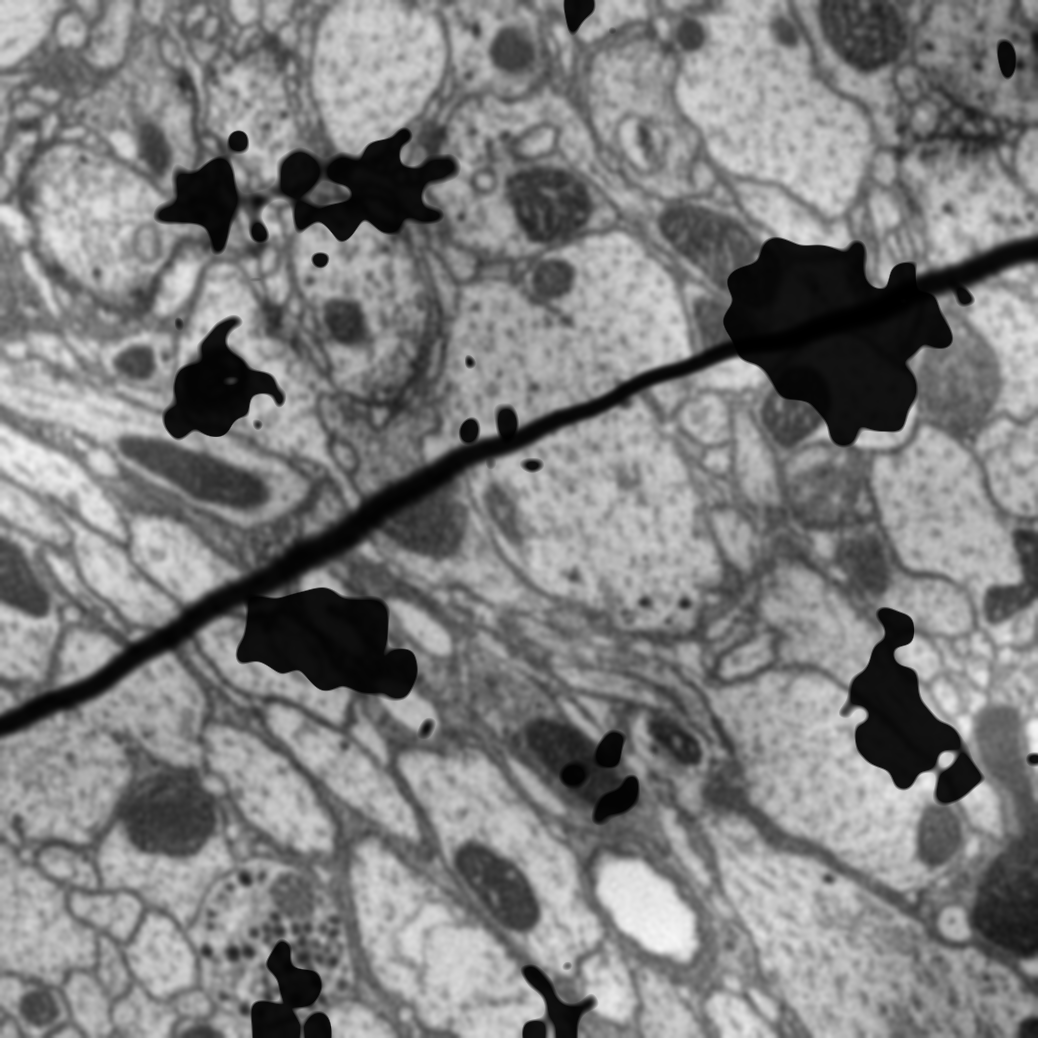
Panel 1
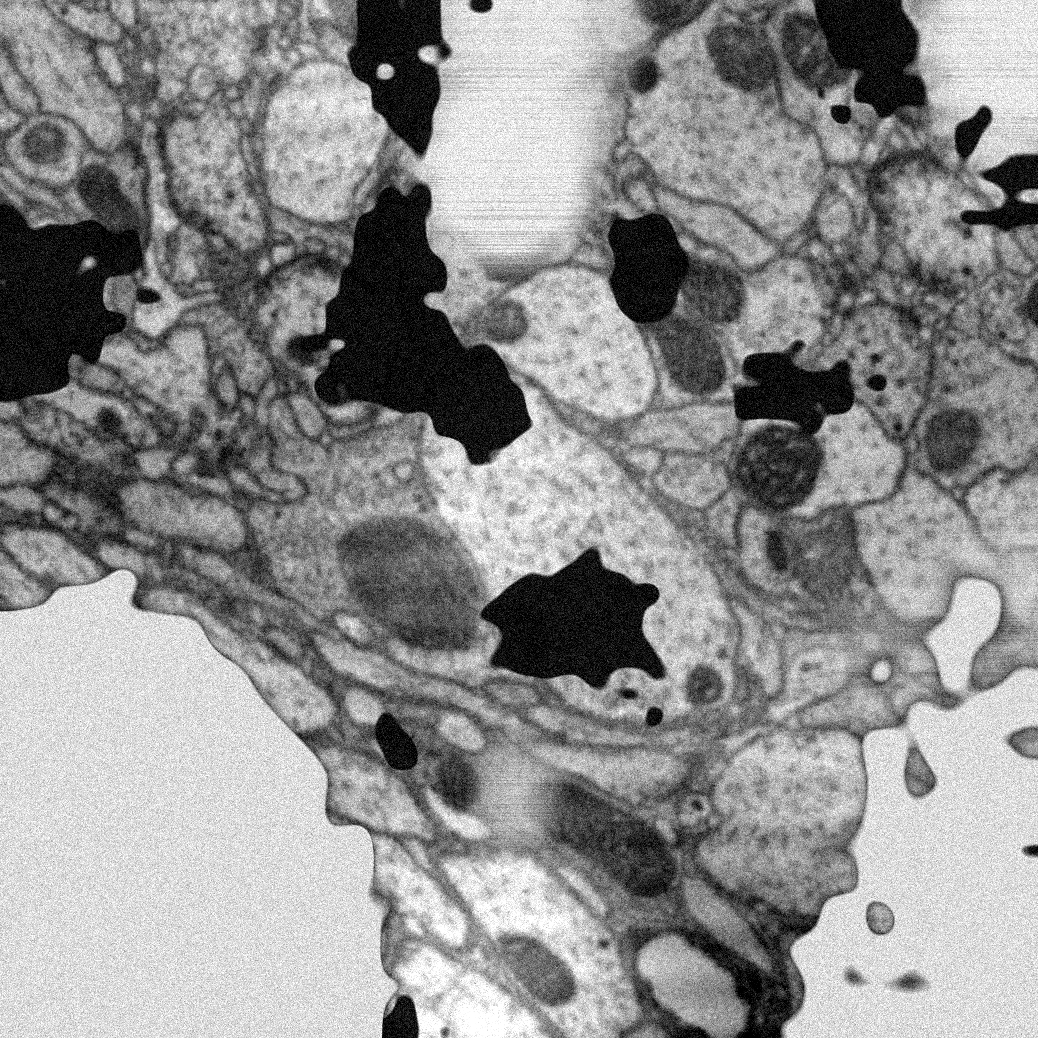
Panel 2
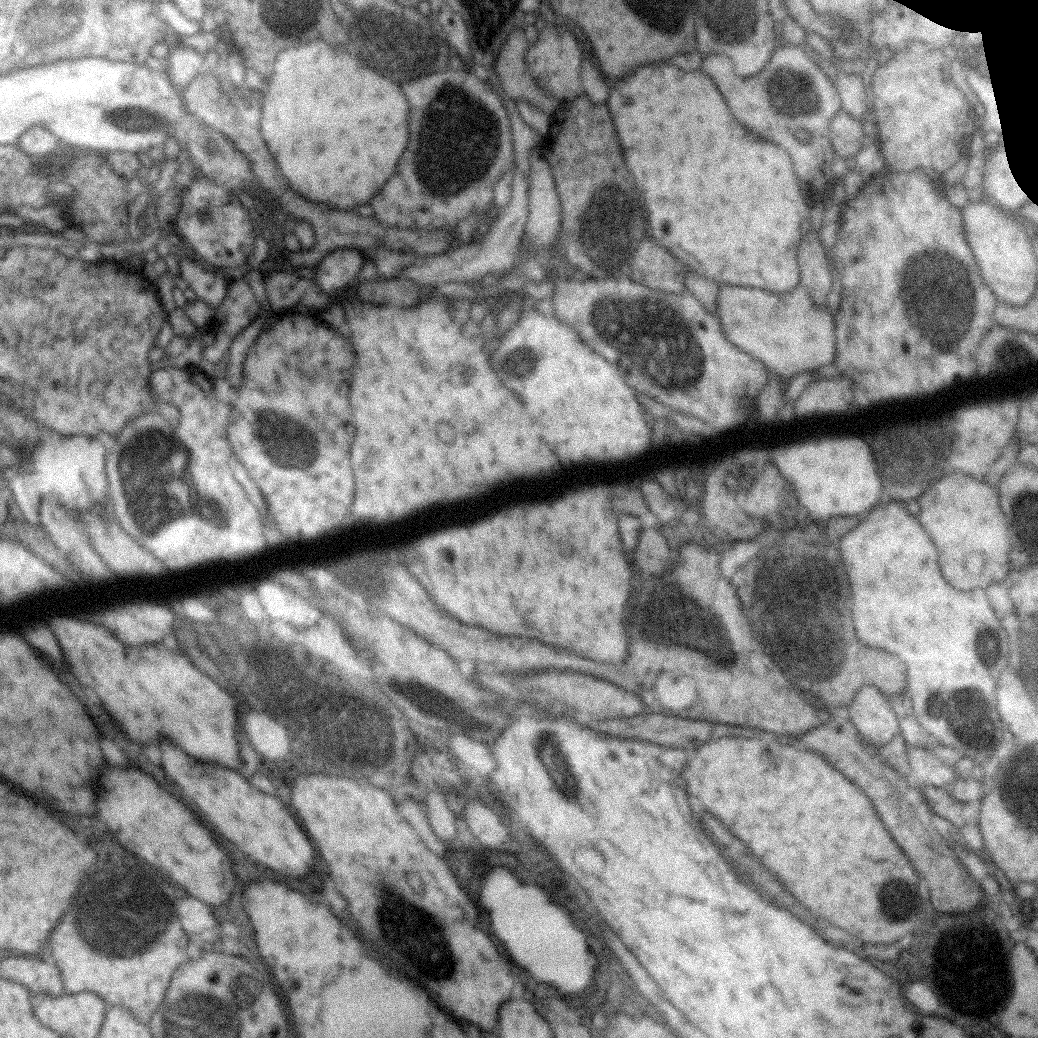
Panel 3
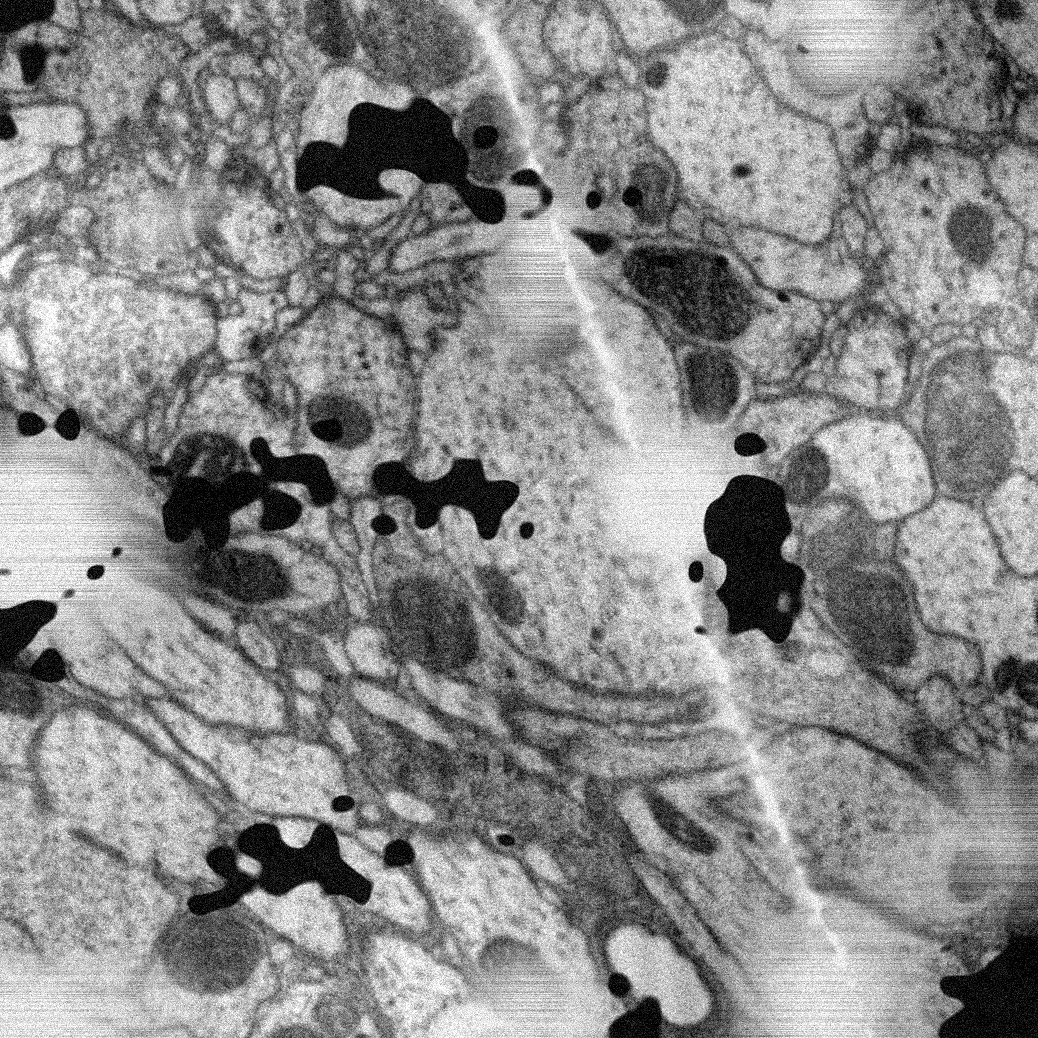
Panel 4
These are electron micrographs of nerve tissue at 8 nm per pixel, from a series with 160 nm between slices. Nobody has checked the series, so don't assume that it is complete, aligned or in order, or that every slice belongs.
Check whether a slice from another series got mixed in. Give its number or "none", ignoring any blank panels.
none

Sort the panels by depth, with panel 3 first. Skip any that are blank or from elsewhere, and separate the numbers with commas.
3, 4, 1, 2

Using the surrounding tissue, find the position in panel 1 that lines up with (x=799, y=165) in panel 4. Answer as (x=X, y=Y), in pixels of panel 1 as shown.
(x=838, y=133)

